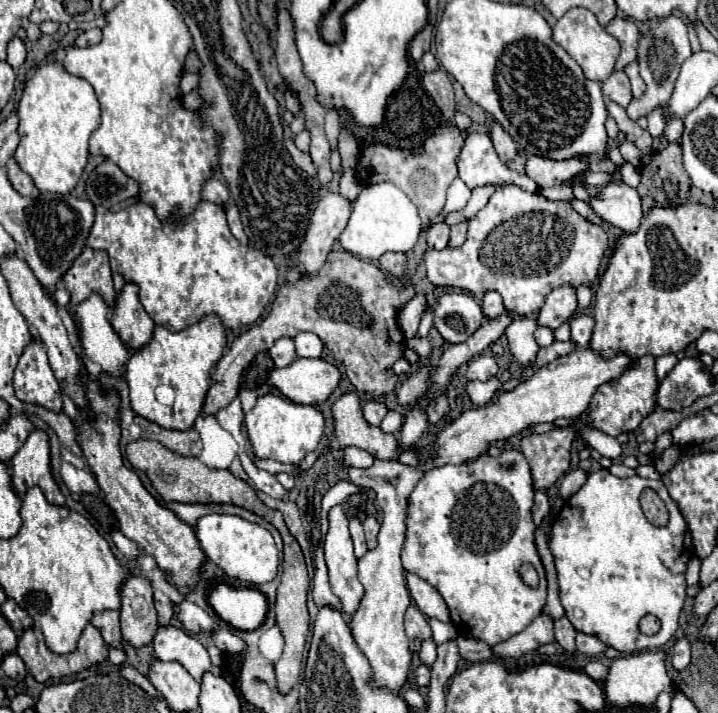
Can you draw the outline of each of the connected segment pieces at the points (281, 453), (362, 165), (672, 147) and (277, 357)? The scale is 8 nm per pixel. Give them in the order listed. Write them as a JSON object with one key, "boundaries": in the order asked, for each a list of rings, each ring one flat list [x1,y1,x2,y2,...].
{"boundaries":[[[272,393,256,399,256,405,244,415,244,425,248,429,252,449,260,459,274,459,292,465,314,451,324,435,324,415,314,405,296,405]],[[444,119,436,125,436,129,430,131,428,139,424,141,422,153,416,153,414,149,398,149,388,145,370,145,362,151,362,157,356,165,358,177,362,183,380,183,388,181,394,183,398,189,402,189,408,199,418,207,422,227,428,227,432,219,436,219,446,203,446,191,450,183,458,177,456,169,456,155,462,149,464,135,458,131,458,127]],[[668,143,666,149,656,151,654,157,650,157,650,163,642,167,640,175,642,181,638,185,638,193,644,211,652,205,678,205,682,201,702,199,702,193,692,185,686,169,682,167,678,143]],[[278,339,272,347,270,347,270,357,274,359,276,367,288,367,294,359,296,359,296,347,292,339]]]}

